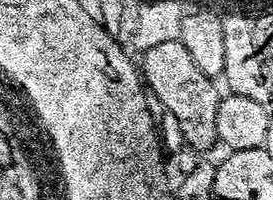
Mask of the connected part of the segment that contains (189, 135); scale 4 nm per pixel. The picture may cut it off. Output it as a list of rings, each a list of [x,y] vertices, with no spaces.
[[[181,39],[157,43],[141,53],[140,75],[148,89],[149,95],[154,96],[163,105],[168,114],[180,122],[180,131],[184,134],[184,144],[192,146],[199,154],[206,154],[210,147],[218,144],[216,134],[216,110],[220,99],[220,91],[215,81],[208,74],[203,74],[196,67],[196,62],[184,50]]]

